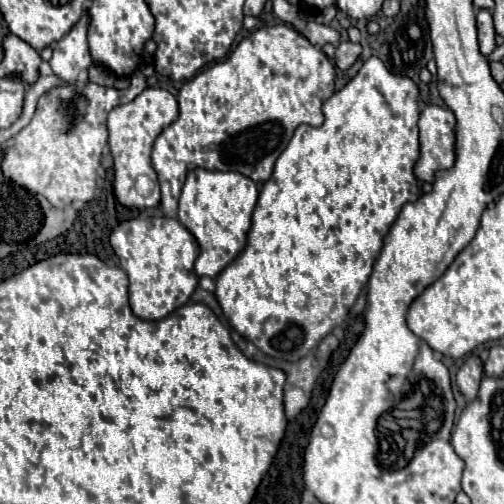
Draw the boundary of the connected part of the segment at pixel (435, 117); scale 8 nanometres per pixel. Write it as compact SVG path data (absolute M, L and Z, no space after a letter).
M427 105L419 117L421 155L415 165L417 179L433 183L437 171L447 171L455 163L455 115L447 107Z

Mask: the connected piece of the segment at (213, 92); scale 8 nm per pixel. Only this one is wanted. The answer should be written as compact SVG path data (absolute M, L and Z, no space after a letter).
M289 25L261 27L245 37L225 61L219 61L193 79L185 81L179 91L179 119L173 121L155 139L151 163L159 175L161 185L161 207L165 217L177 217L177 203L181 187L191 169L217 169L217 171L239 171L241 175L263 183L271 177L273 165L281 151L285 151L293 131L299 125L321 127L323 113L321 105L335 91L335 69L325 57L325 53L313 47L303 35L299 35Z

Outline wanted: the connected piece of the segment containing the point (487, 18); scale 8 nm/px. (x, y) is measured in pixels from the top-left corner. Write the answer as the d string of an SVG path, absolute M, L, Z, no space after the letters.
M485 9L477 11L477 29L479 29L479 45L481 45L481 53L487 57L487 55L491 55L493 49L497 47L491 11L485 11Z

